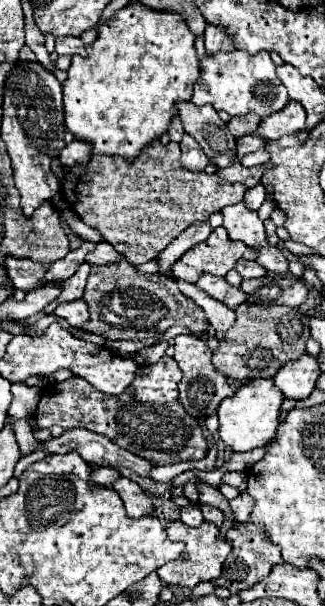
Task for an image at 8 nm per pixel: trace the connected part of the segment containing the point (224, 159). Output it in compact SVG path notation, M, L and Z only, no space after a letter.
M191 101L177 103L179 117L183 129L201 145L205 155L219 167L227 167L233 159L235 151L235 137L229 133L225 121L217 115L211 105L197 107Z

